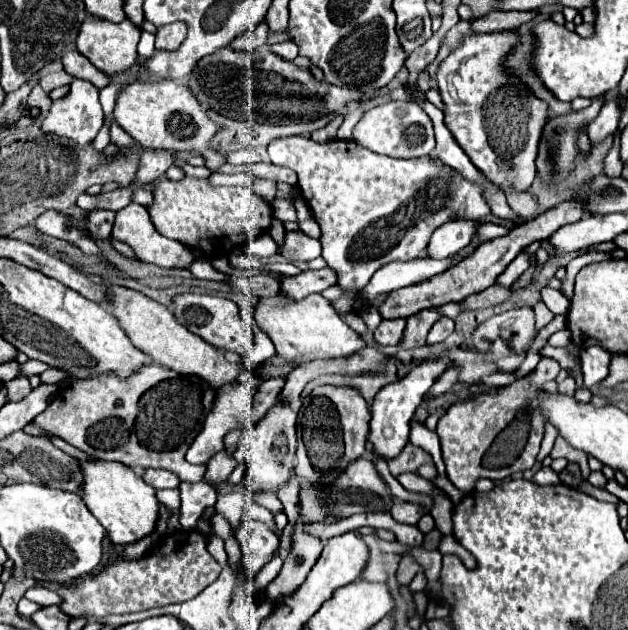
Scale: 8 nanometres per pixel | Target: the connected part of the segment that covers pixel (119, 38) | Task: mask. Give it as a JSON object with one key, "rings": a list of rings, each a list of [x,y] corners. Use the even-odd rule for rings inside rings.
{"rings":[[[88,16],[80,28],[76,50],[86,56],[98,70],[102,70],[108,76],[116,76],[120,72],[126,72],[136,62],[136,44],[140,40],[140,30],[130,22],[124,20],[120,24],[112,24],[106,20],[96,20]]]}

